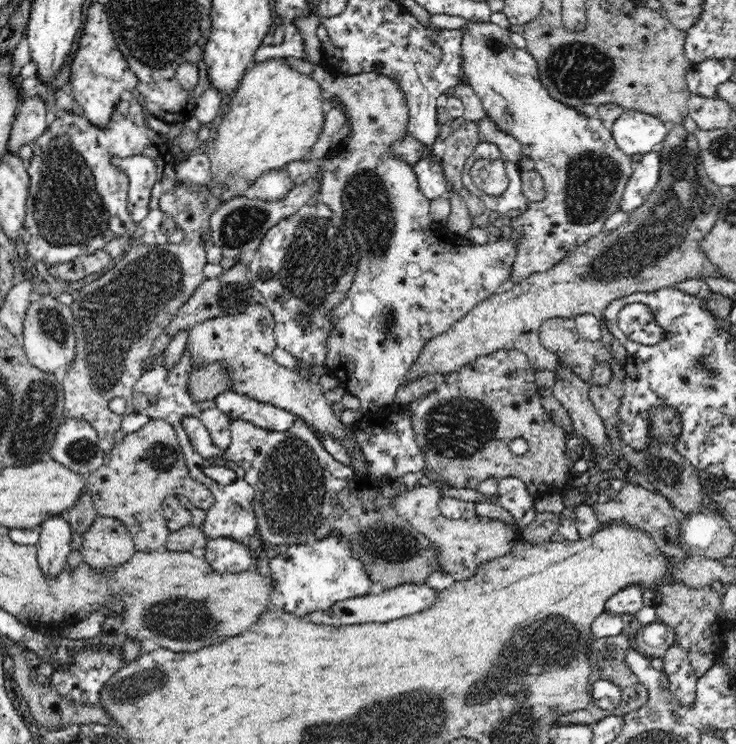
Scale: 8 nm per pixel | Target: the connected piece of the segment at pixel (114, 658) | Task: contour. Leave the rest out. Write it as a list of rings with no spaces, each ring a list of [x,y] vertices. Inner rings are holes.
[[[100,648],[80,649],[73,654],[73,657],[72,664],[58,664],[58,668],[54,668],[54,672],[49,680],[51,686],[66,701],[72,701],[74,704],[87,704],[99,707],[103,686],[108,683],[108,680],[111,680],[110,676],[124,666],[125,659],[116,650],[108,651],[108,649]]]

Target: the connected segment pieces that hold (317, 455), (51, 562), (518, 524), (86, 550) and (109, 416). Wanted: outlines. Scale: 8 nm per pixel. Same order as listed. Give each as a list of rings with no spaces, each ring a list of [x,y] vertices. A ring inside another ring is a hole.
[[[186,415],[181,425],[203,461],[223,457],[245,470],[245,479],[255,492],[252,507],[256,513],[257,532],[261,540],[281,550],[313,541],[314,531],[332,512],[335,496],[358,479],[354,470],[336,460],[324,448],[318,433],[299,417],[286,432],[255,431],[248,421],[235,418],[230,444],[223,451],[211,444],[200,419]]]
[[[56,514],[48,516],[40,528],[39,541],[35,544],[39,569],[49,578],[56,578],[64,570],[72,550],[71,526],[64,514]]]
[[[507,476],[499,480],[497,503],[514,517],[515,527],[522,532],[534,520],[534,500],[520,478]]]
[[[97,515],[94,524],[84,532],[79,551],[84,563],[106,574],[128,562],[137,550],[121,520]]]
[[[177,183],[174,188],[170,188],[168,192],[164,192],[164,194],[160,197],[160,211],[168,215],[168,217],[172,217],[174,219],[174,223],[176,223],[176,227],[180,227],[184,231],[184,240],[182,242],[178,242],[175,246],[173,244],[160,244],[159,247],[147,247],[145,244],[141,242],[137,242],[128,247],[127,251],[120,255],[113,263],[111,269],[106,272],[101,278],[92,282],[92,284],[86,284],[86,286],[80,288],[73,294],[73,303],[71,304],[71,309],[73,312],[74,319],[74,334],[76,337],[76,355],[74,362],[72,362],[72,366],[67,369],[67,373],[63,378],[63,382],[61,383],[61,387],[63,388],[64,393],[64,402],[63,402],[63,418],[74,418],[78,420],[85,420],[89,422],[98,433],[99,438],[99,449],[103,451],[105,454],[108,454],[110,450],[112,450],[112,446],[114,446],[114,434],[121,429],[121,422],[123,416],[132,414],[135,412],[134,403],[133,403],[133,388],[137,383],[137,380],[142,376],[142,362],[148,358],[150,355],[150,350],[153,348],[153,345],[157,342],[159,336],[163,333],[164,328],[168,326],[168,322],[172,320],[173,316],[179,311],[179,308],[194,294],[194,291],[200,287],[200,284],[205,280],[203,269],[206,266],[206,251],[205,251],[205,243],[204,239],[206,235],[211,236],[212,240],[212,231],[210,231],[210,216],[212,216],[212,212],[218,208],[218,205],[222,204],[224,199],[214,197],[210,191],[208,191],[208,187],[206,185],[199,185],[195,183],[181,184]],[[122,397],[126,400],[126,410],[122,415],[118,415],[110,411],[108,407],[108,403],[112,398]]]

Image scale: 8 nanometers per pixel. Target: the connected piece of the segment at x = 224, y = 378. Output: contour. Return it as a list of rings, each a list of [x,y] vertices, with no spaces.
[[[206,363],[192,371],[188,391],[192,401],[214,399],[223,391],[230,391],[230,373],[222,363]]]

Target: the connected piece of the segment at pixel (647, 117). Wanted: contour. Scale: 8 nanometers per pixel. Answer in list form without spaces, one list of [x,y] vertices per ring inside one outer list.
[[[625,110],[610,129],[618,148],[630,157],[658,148],[668,134],[669,125],[648,113]]]

